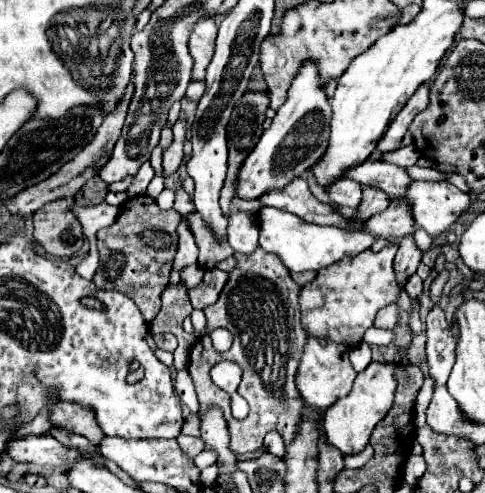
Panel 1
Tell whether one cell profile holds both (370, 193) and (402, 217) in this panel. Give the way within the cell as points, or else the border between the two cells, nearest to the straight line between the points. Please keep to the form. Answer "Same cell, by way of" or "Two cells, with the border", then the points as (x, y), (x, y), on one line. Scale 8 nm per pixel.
Two cells, with the border (363, 224), (368, 219), (374, 217), (374, 215), (385, 211), (392, 201)

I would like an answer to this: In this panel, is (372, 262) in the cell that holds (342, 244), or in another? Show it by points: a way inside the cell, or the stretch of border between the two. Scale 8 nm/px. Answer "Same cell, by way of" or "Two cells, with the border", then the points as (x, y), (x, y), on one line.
Two cells, with the border (318, 272), (320, 269), (325, 269), (342, 259), (355, 257), (362, 251), (371, 249)

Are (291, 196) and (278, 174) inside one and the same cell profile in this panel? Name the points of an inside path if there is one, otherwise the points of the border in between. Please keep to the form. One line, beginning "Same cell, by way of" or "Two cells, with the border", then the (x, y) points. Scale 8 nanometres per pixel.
Two cells, with the border (259, 200), (261, 196), (270, 194), (270, 191), (284, 190), (294, 179), (306, 177)

